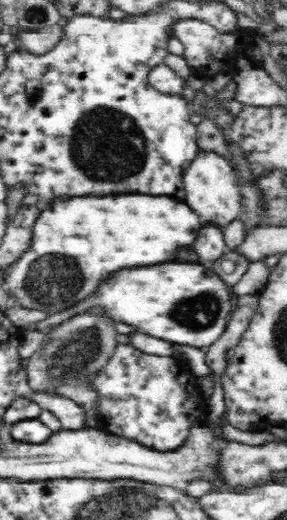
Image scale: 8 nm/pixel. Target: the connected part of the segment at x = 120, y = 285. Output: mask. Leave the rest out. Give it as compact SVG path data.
M202 263L154 264L118 274L118 278L104 282L102 288L84 302L36 322L36 329L43 334L89 306L104 306L114 320L134 326L139 332L170 343L204 349L221 337L235 309L237 297L232 286Z

